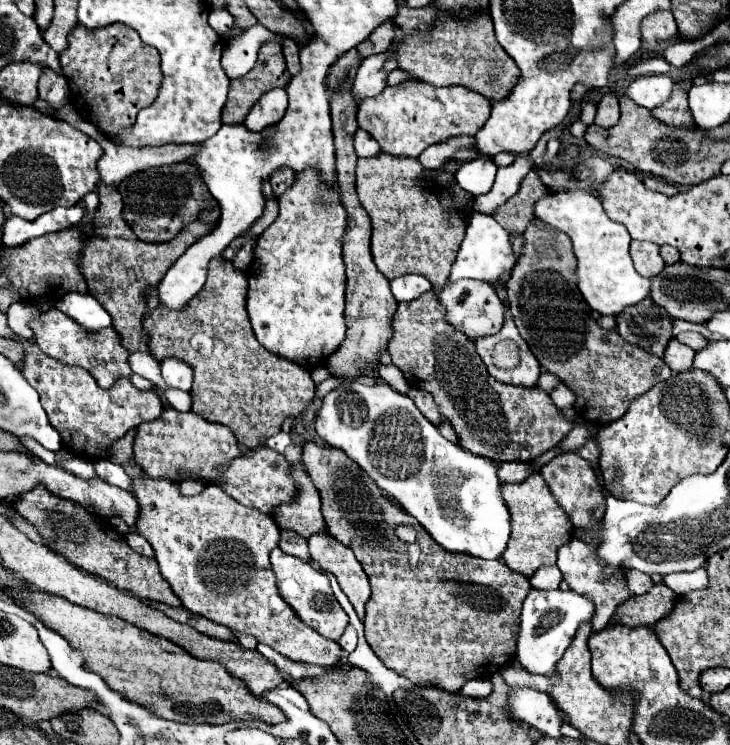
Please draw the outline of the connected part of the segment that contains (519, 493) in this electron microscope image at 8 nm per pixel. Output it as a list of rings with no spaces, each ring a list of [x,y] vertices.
[[[532,473],[522,483],[502,485],[500,493],[512,517],[512,537],[508,539],[508,549],[502,553],[502,561],[524,577],[532,577],[544,565],[556,565],[556,551],[574,537],[574,525],[554,501],[542,475]]]

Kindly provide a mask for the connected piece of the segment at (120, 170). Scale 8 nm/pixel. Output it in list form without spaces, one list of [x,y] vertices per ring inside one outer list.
[[[94,125],[86,129],[88,135],[92,135],[104,149],[104,155],[98,161],[98,173],[100,173],[100,183],[104,183],[106,187],[116,187],[120,181],[124,181],[126,177],[130,177],[136,171],[144,171],[150,167],[160,167],[160,165],[172,165],[172,163],[180,163],[186,161],[190,157],[194,157],[194,153],[198,151],[198,145],[162,145],[162,147],[124,147],[124,145],[114,145],[110,139],[106,139]]]

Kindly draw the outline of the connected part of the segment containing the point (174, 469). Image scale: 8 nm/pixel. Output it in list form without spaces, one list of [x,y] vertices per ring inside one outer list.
[[[166,407],[158,419],[142,423],[134,437],[134,457],[142,471],[152,479],[172,479],[176,483],[192,479],[202,485],[218,483],[220,467],[242,455],[244,449],[240,449],[236,435],[228,427],[208,423],[192,411],[180,413],[172,407]]]

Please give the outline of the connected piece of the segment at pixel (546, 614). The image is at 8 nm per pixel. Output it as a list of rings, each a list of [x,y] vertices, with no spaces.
[[[532,591],[522,607],[520,617],[520,637],[516,659],[530,673],[538,673],[544,677],[558,677],[556,665],[564,651],[570,647],[578,627],[582,623],[592,621],[594,603],[590,597],[584,597],[574,591]]]

